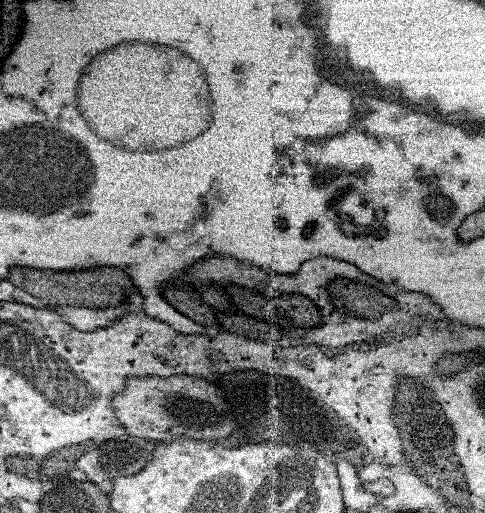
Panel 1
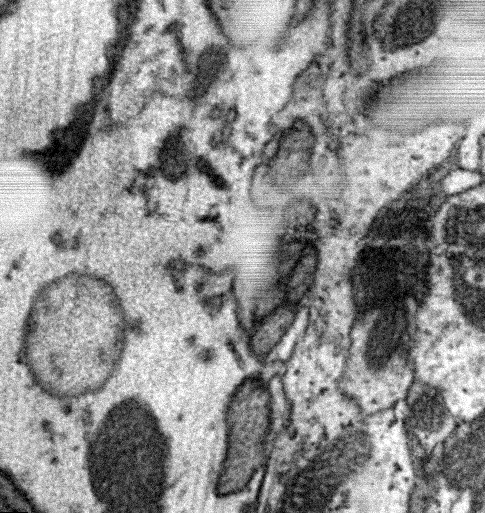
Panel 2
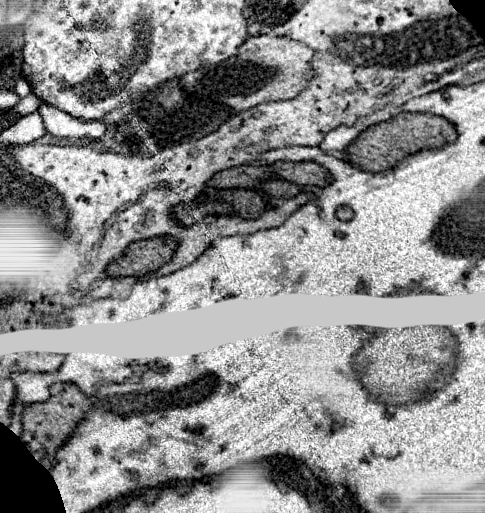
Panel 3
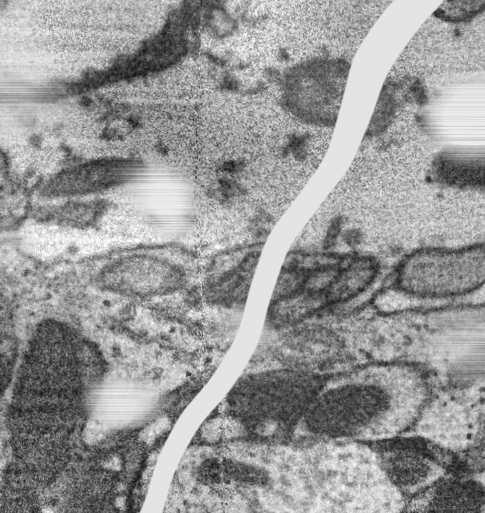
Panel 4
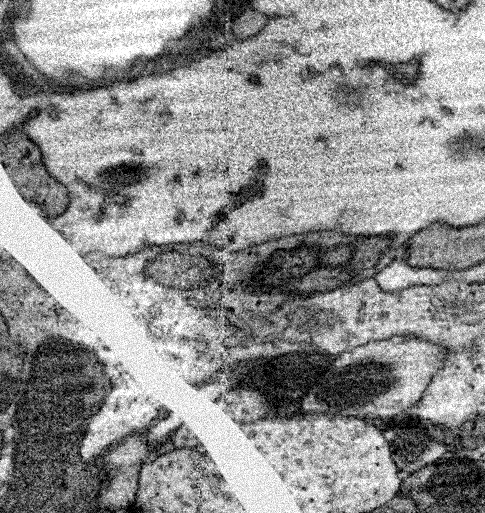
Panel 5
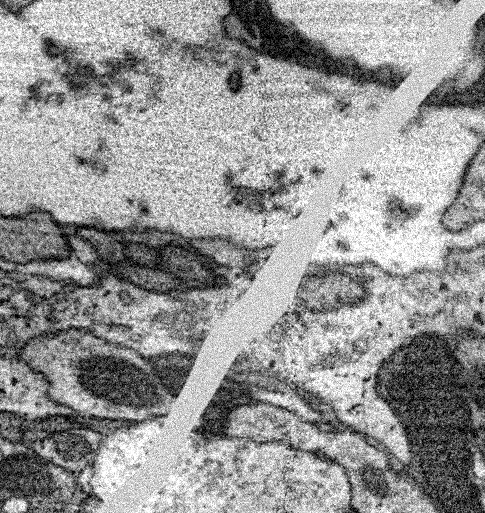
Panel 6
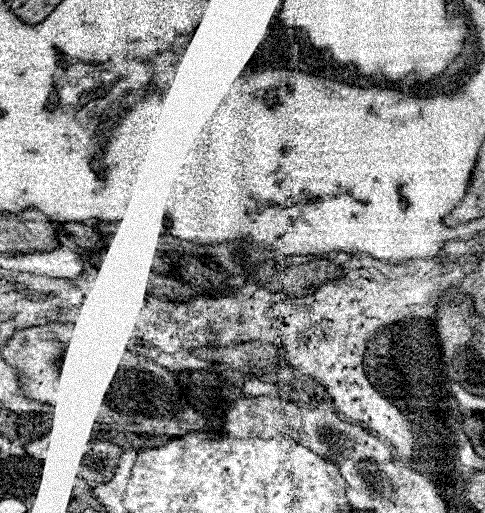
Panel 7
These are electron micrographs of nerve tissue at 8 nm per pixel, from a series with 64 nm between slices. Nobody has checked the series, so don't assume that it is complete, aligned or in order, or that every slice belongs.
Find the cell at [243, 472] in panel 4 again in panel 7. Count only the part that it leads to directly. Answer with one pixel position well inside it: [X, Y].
[250, 506]

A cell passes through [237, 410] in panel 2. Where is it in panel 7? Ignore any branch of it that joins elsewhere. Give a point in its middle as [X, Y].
[29, 232]

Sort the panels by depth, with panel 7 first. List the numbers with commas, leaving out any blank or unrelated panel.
7, 6, 5, 4, 3, 2, 1

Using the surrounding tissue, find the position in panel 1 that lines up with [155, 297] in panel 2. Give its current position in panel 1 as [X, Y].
[193, 174]

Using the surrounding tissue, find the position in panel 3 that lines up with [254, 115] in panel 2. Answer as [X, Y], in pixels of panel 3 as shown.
[122, 312]

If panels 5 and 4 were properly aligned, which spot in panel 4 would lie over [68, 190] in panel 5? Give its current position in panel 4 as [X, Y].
[34, 192]

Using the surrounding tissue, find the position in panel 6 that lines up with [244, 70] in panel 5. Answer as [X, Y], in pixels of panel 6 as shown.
[243, 73]

